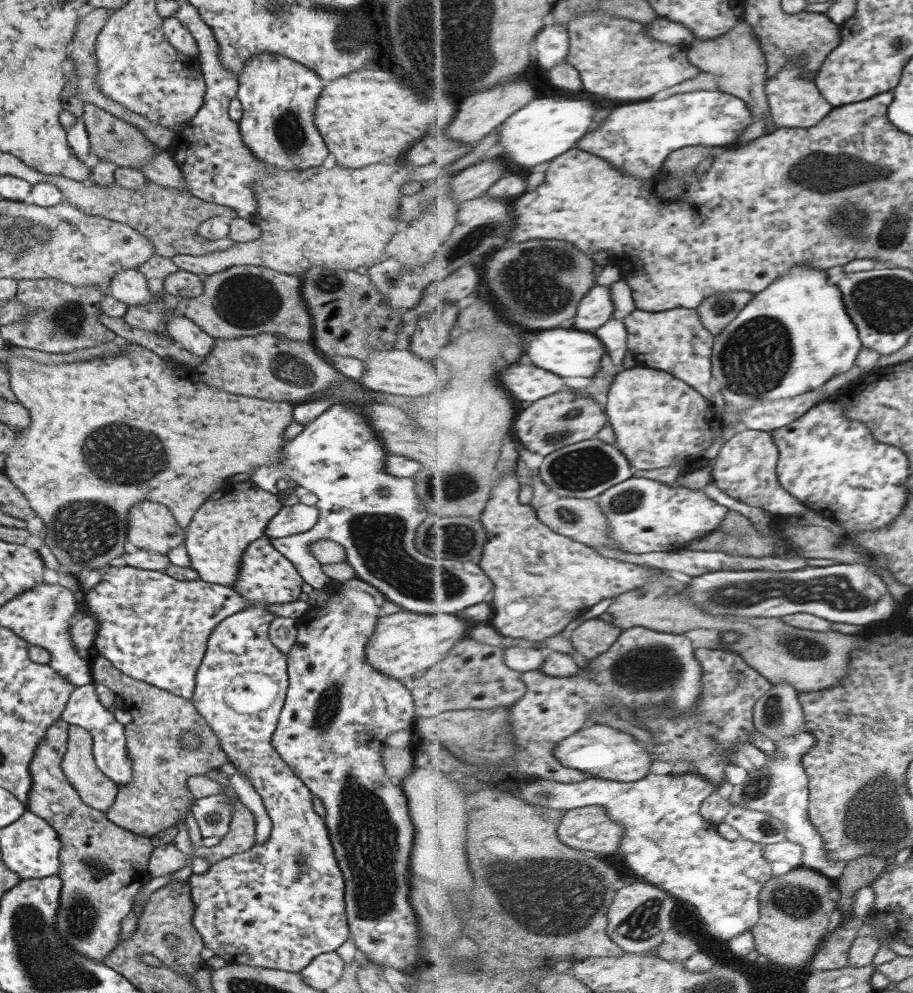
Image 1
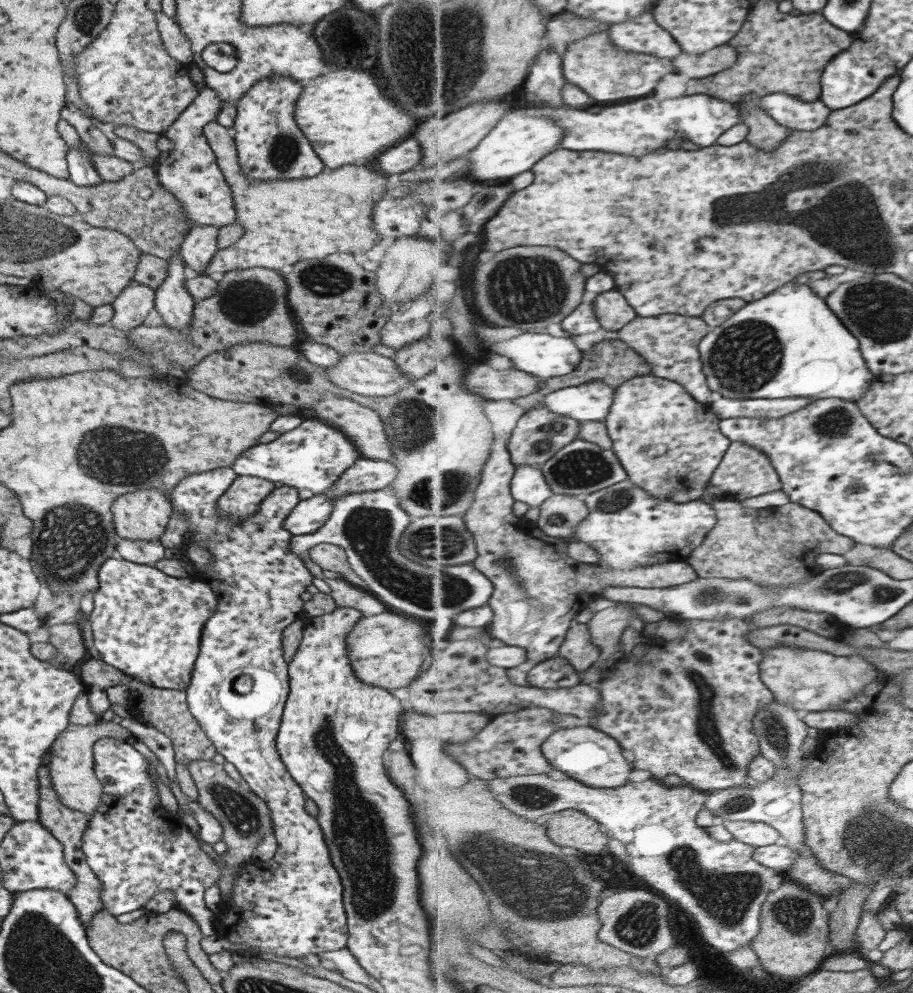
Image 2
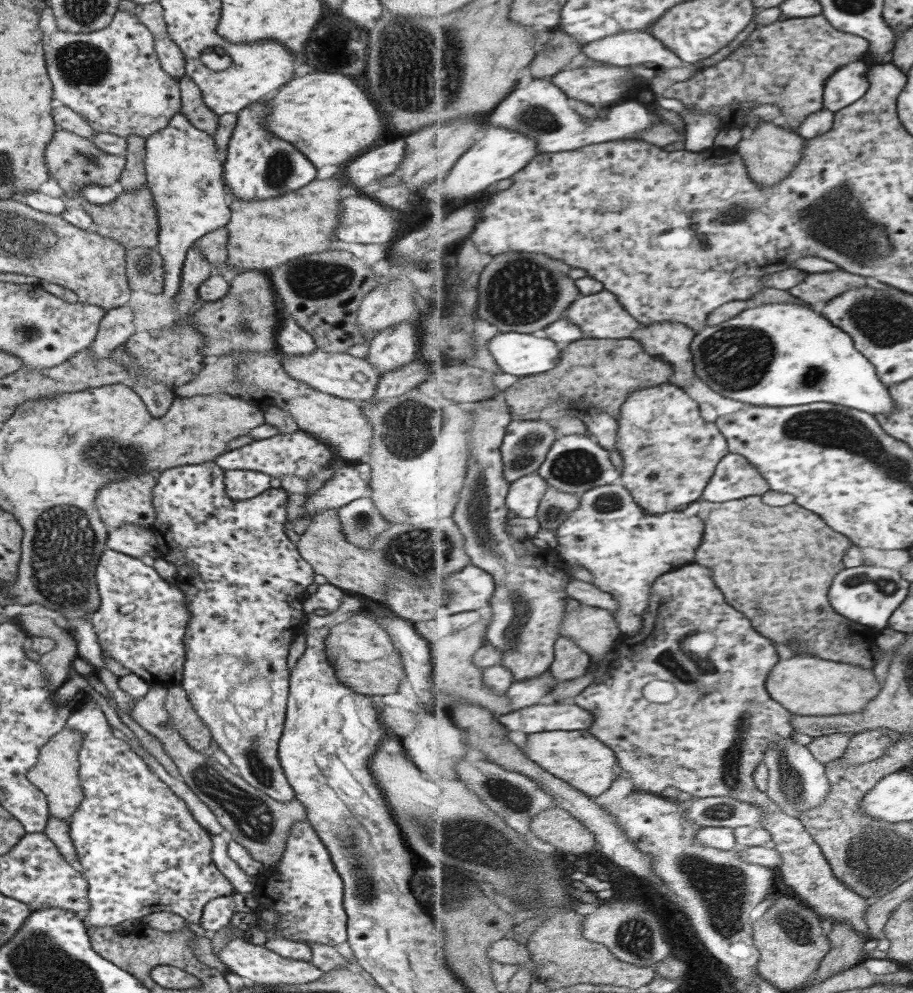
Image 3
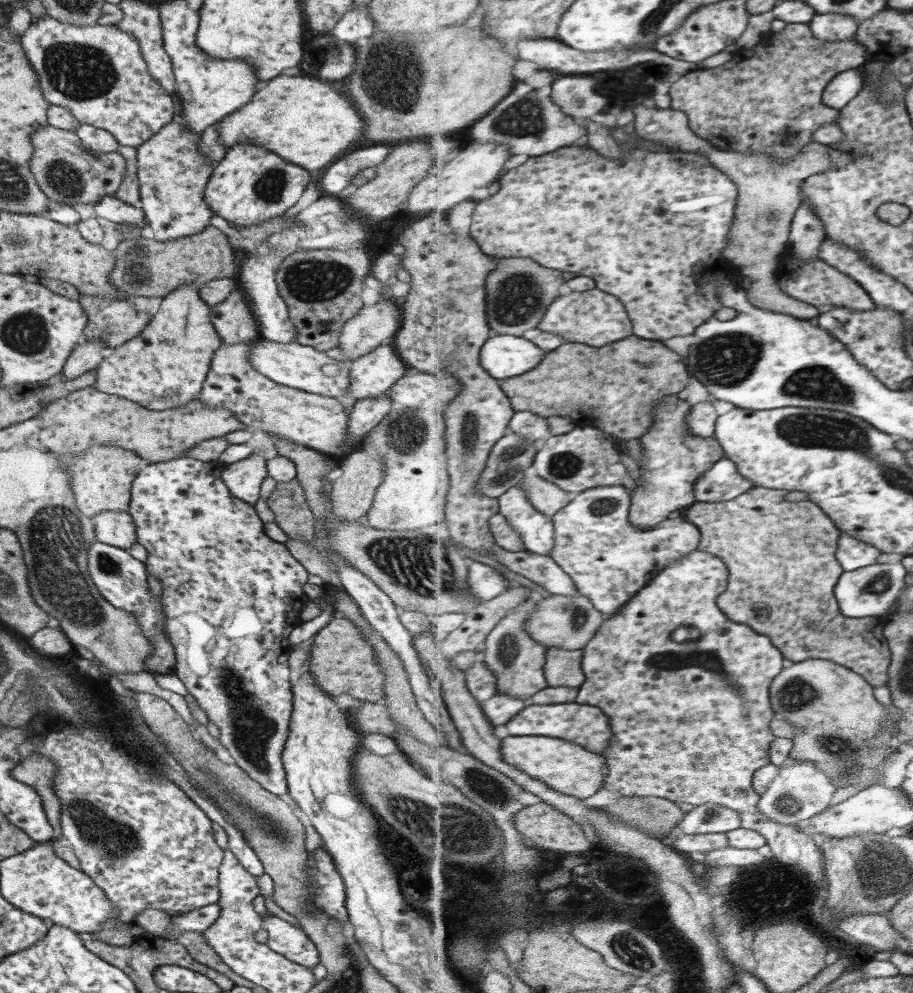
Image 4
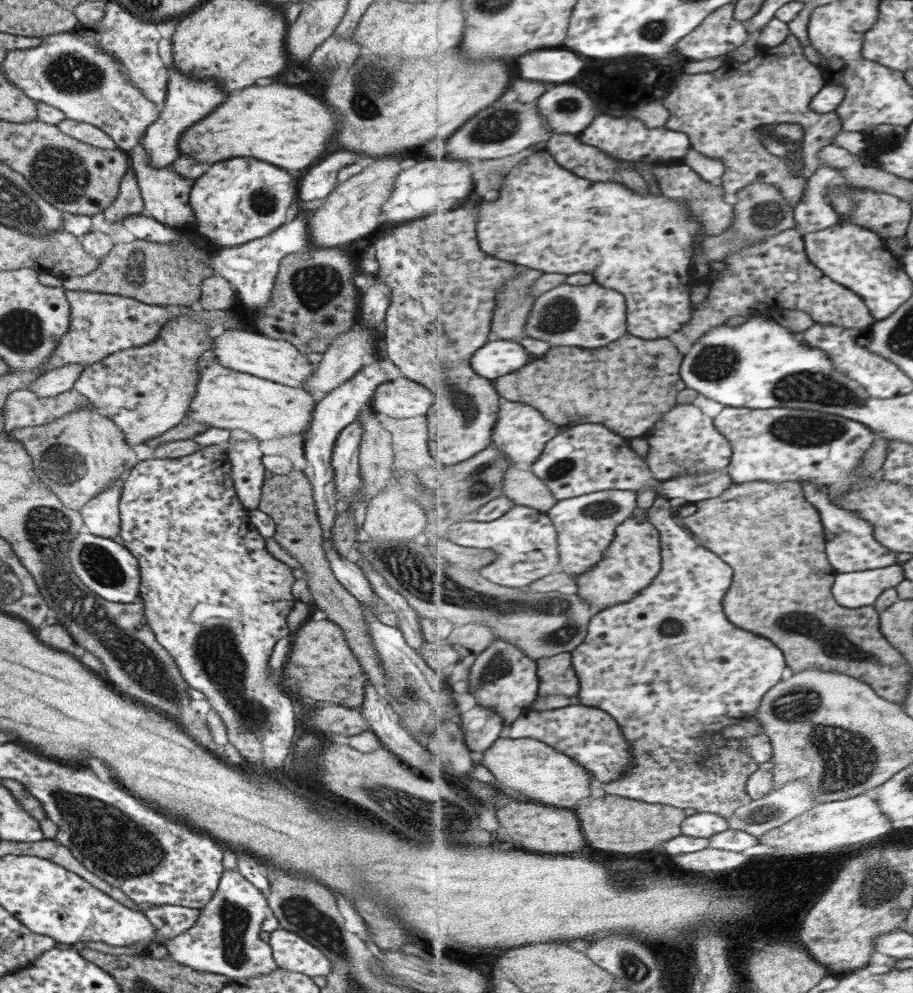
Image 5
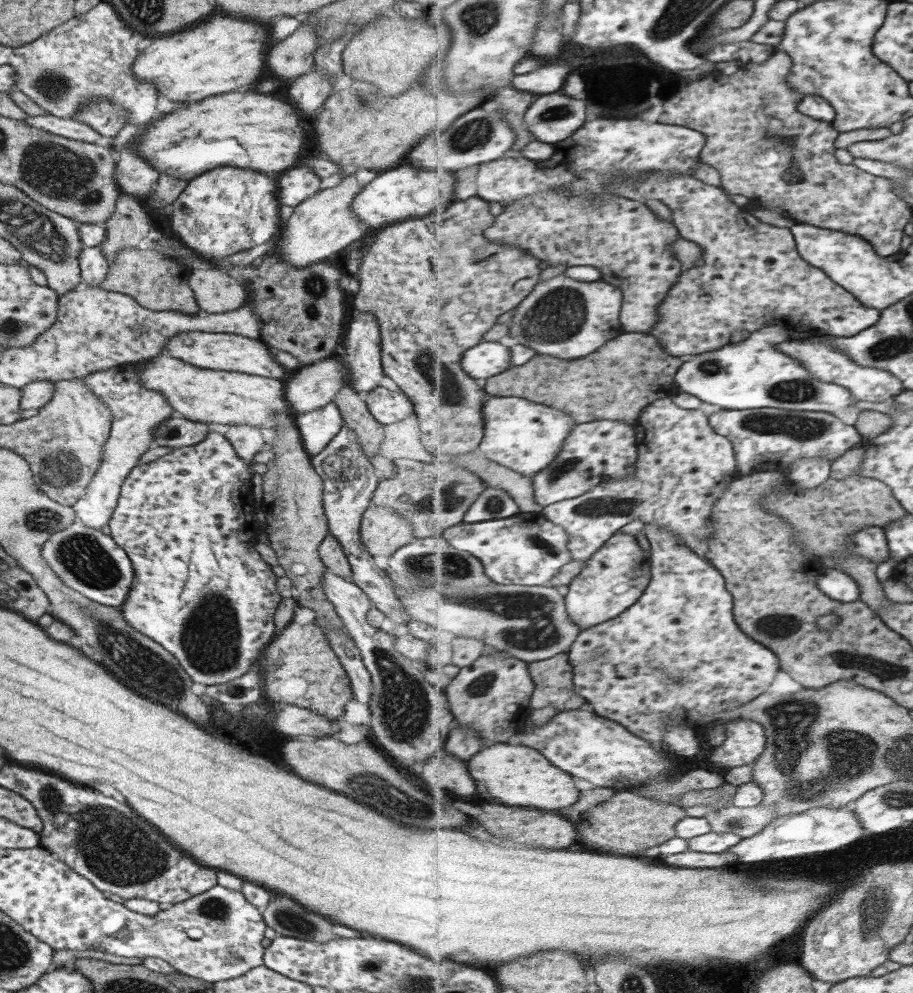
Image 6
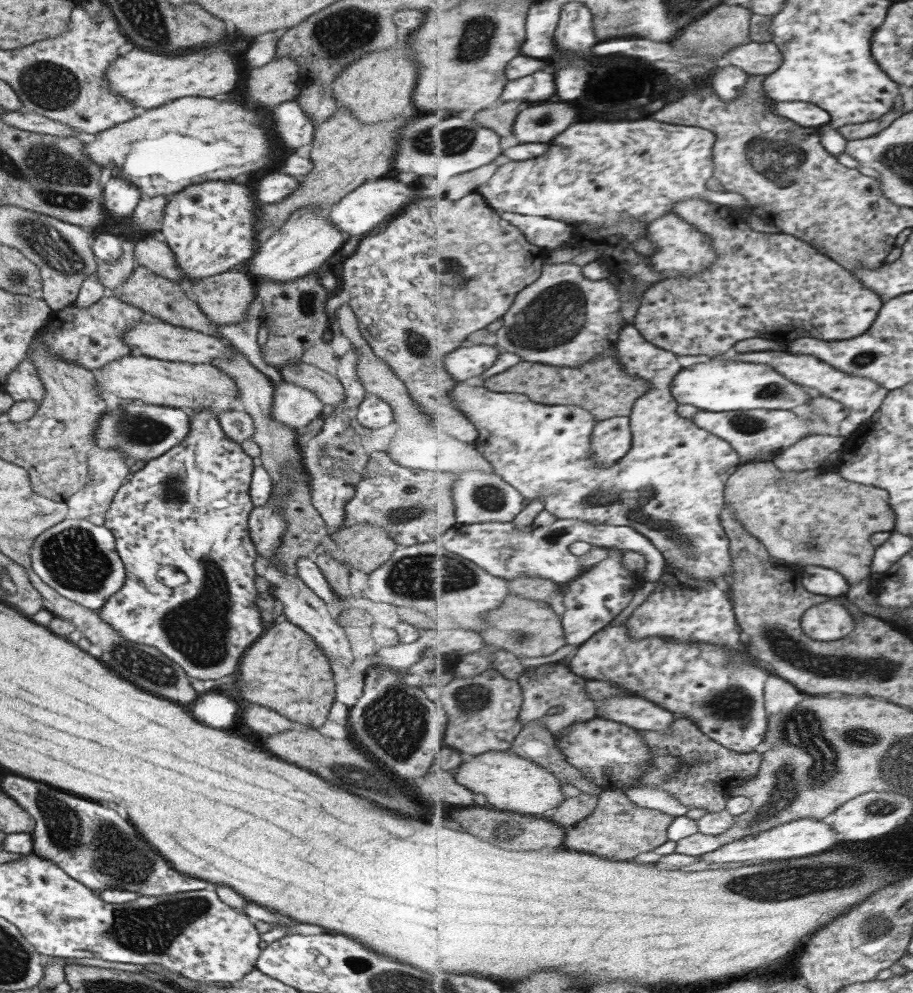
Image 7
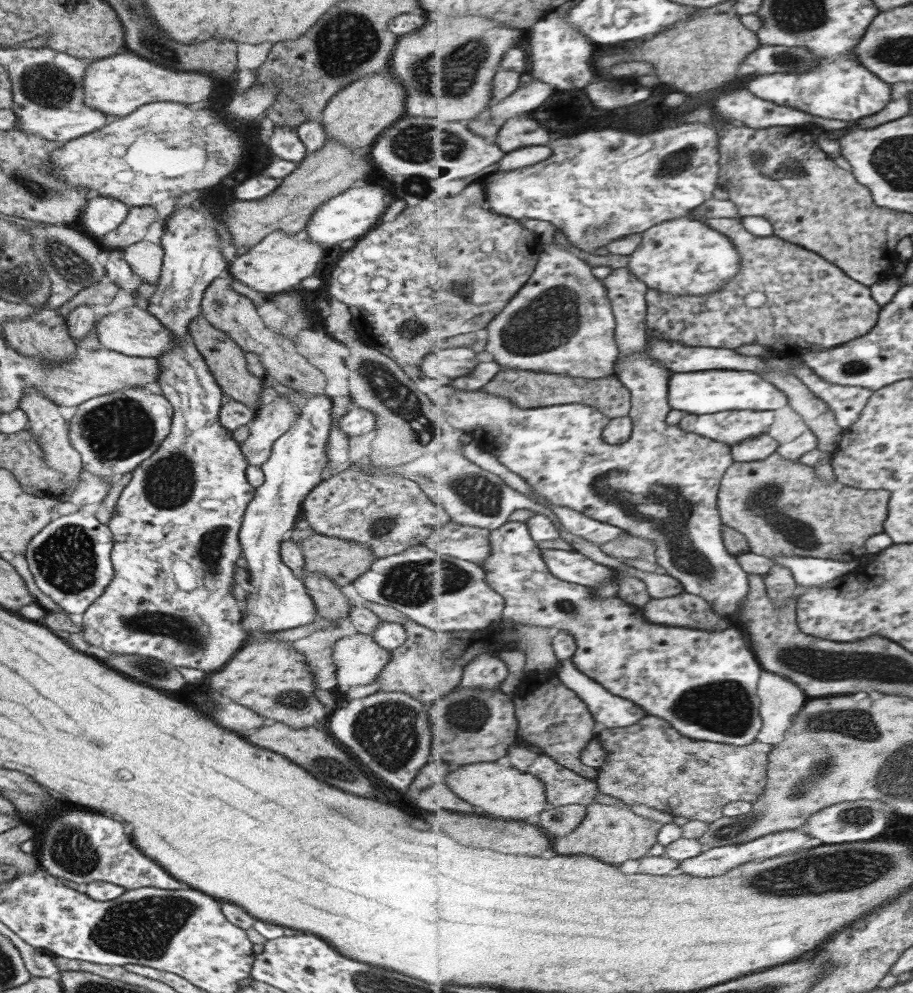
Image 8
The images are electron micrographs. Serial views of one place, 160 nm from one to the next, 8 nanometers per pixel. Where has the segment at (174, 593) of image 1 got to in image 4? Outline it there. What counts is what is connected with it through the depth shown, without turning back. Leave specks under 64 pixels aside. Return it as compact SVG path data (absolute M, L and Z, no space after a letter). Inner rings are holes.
M93 541L86 552L86 569L100 595L115 608L130 612L137 621L140 631L148 637L152 651L145 658L145 669L151 674L168 675L174 673L173 647L164 631L165 617L160 596L154 597L147 587L146 566L131 557L126 549Z

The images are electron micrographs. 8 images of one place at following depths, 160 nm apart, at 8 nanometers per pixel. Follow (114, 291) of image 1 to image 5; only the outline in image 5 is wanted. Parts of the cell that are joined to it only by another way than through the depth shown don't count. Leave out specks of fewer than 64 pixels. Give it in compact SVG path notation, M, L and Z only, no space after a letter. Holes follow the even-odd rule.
M64 364L56 369L45 371L39 378L32 380L25 389L29 389L40 397L56 397L72 388L83 366L80 364Z

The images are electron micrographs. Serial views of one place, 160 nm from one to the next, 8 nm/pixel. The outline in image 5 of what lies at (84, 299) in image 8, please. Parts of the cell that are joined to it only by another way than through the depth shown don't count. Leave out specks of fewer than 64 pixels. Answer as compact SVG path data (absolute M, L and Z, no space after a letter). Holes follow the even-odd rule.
M123 152L128 159L128 169L120 181L119 192L113 202L105 208L103 218L109 224L121 222L127 216L145 216L143 202L139 195L134 170L130 166L129 153Z

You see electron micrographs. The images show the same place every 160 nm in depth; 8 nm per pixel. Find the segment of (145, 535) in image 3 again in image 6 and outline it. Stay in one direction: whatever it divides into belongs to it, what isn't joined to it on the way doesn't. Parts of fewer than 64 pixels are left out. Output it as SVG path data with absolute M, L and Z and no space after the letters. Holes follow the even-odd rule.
M145 360L123 363L111 368L92 372L82 377L84 385L109 409L112 414L110 431L103 445L98 470L91 477L84 493L72 504L76 520L85 526L99 529L108 525L109 517L115 508L123 479L138 465L138 459L153 443L152 432L172 416L172 406L157 391L146 389L133 372Z

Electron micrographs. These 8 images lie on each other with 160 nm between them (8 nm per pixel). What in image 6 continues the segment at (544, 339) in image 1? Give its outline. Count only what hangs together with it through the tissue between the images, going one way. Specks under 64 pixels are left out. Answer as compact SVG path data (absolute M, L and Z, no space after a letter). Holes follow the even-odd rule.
M498 341L479 343L465 352L462 359L462 368L475 379L491 378L511 367L511 350Z

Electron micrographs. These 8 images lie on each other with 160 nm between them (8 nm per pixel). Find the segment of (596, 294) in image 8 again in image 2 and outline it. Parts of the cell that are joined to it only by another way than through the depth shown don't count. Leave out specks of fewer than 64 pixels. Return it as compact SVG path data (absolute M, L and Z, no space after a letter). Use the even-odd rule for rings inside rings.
M621 288L600 294L594 301L597 320L605 331L620 331L637 319L636 308L621 292Z

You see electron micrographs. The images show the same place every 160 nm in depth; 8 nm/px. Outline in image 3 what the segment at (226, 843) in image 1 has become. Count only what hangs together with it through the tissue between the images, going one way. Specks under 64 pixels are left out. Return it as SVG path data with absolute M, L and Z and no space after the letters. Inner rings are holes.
M150 687L145 696L131 706L130 718L162 744L165 754L177 766L182 782L215 815L215 820L223 827L226 837L245 848L253 860L262 864L263 869L274 869L281 858L292 824L306 820L305 807L295 799L287 803L269 799L269 796L247 784L239 775L227 771L211 755L189 748L173 729L169 715L163 710L165 696L166 688Z

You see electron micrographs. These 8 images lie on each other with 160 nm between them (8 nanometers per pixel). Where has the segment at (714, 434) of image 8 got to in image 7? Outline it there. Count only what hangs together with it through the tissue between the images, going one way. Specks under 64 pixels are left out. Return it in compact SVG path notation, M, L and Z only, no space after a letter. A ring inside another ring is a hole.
M761 409L755 411L736 410L723 412L701 410L694 415L693 420L701 428L705 428L705 430L716 434L718 437L728 440L736 451L740 453L743 464L757 462L757 457L764 452L771 451L776 456L782 451L791 448L800 440L814 434L811 432L812 421L799 418L797 414L786 410L770 411Z

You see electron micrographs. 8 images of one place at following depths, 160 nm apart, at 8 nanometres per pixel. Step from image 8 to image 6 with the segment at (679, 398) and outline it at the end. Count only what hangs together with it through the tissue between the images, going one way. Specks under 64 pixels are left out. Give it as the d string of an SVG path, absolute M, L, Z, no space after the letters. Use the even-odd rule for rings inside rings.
M769 326L753 332L748 339L695 355L681 365L675 376L676 386L679 392L692 394L725 410L767 407L830 413L853 409L857 399L849 388L817 379L801 361L777 348L785 340L785 328Z

